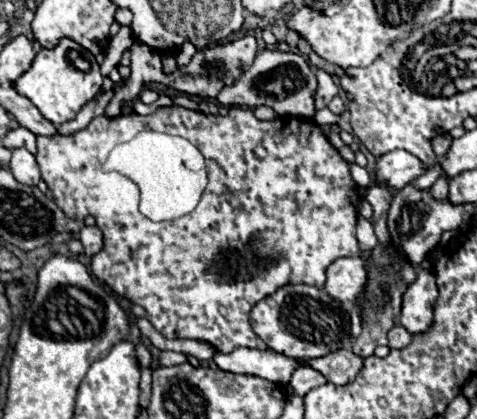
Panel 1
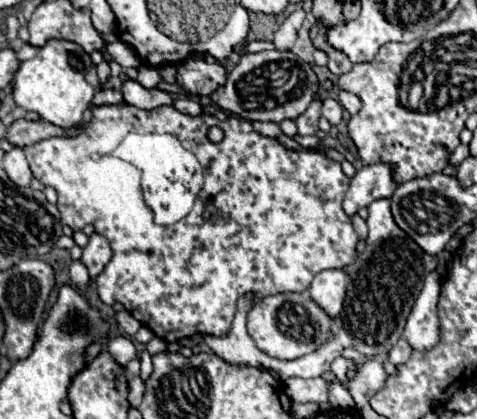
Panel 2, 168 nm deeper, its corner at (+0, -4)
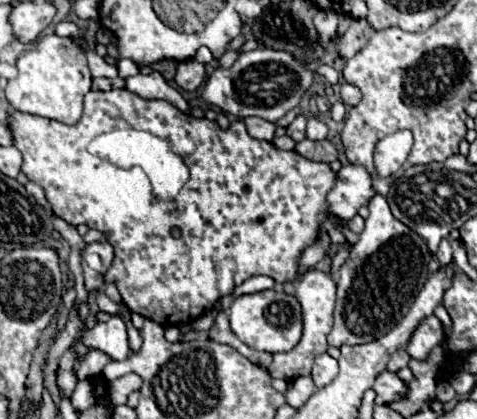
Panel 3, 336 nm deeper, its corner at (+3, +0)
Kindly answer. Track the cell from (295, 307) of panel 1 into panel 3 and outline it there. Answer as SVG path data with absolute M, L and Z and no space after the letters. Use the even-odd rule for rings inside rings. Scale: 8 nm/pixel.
M279 288L237 296L229 308L229 324L231 324L231 332L241 342L245 342L247 346L255 350L263 350L271 354L291 350L299 342L301 332L303 332L301 306L297 298L293 294L285 294Z

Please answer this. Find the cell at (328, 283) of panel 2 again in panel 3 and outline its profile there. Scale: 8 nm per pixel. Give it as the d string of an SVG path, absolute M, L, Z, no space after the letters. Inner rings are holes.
M319 270L305 272L305 276L297 282L295 298L301 304L303 334L301 334L299 344L293 350L273 354L273 362L267 366L267 372L271 378L295 380L297 376L309 376L315 356L323 354L327 350L327 334L331 332L331 326L333 326L333 308L335 308L335 282L333 282L331 274L325 274Z

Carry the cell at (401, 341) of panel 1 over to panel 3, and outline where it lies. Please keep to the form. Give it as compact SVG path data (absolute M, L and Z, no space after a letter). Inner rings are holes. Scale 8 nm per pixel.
M397 350L391 358L389 358L389 364L387 364L387 370L389 372L397 372L397 370L401 370L401 368L405 368L407 364L409 364L409 354L405 352L405 350Z

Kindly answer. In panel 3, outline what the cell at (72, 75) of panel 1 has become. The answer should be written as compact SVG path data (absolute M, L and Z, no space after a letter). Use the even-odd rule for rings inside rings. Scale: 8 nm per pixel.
M43 36L31 50L17 58L17 78L9 80L5 94L9 104L27 114L43 116L63 124L77 124L83 114L83 96L91 90L91 72L83 50L69 38Z

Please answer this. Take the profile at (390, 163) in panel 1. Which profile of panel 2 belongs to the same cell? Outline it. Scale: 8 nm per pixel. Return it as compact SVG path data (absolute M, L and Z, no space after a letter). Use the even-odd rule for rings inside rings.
M392 164L364 166L350 180L350 188L344 198L344 212L352 216L360 208L366 208L372 200L390 198L396 186Z

